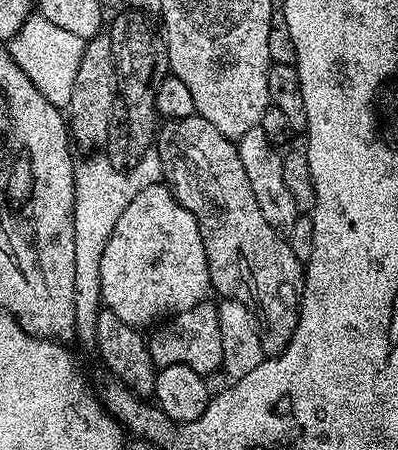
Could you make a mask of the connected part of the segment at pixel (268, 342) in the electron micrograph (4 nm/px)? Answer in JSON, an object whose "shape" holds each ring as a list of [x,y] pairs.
{"shape":[[[194,114],[164,121],[157,134],[155,150],[173,197],[191,210],[199,226],[212,291],[218,292],[218,297],[239,300],[243,296],[241,280],[247,287],[257,288],[255,315],[261,325],[263,350],[266,357],[280,356],[295,334],[305,268],[303,262],[295,258],[288,239],[263,218],[263,210],[259,210],[259,202],[255,202],[251,191],[247,170],[243,170],[243,162],[239,162],[236,143],[219,134],[207,118]]]}

